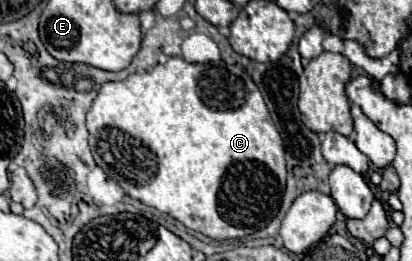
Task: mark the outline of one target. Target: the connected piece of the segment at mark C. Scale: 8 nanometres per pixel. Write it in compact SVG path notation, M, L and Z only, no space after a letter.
M176 56L176 58L168 58L164 64L156 64L148 72L130 74L126 80L120 80L120 82L106 82L100 88L92 108L86 114L86 126L90 132L90 148L92 148L96 164L112 180L116 180L126 194L134 200L140 200L146 206L152 206L164 214L170 214L172 218L176 218L190 230L202 232L204 236L210 236L214 240L242 238L242 236L254 234L256 230L268 226L270 220L278 214L288 172L284 144L280 140L280 134L276 132L276 126L272 124L272 118L268 116L268 108L266 108L264 98L262 98L260 90L256 88L256 84L250 78L244 80L240 76L230 74L222 62L220 64L190 64L184 58Z

